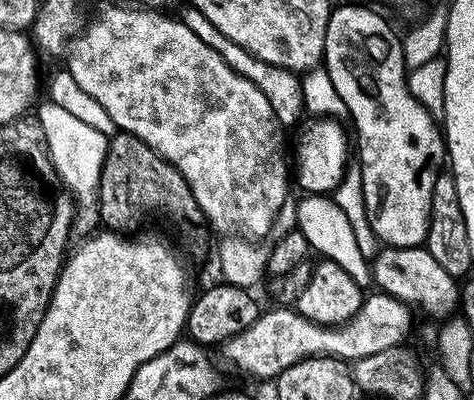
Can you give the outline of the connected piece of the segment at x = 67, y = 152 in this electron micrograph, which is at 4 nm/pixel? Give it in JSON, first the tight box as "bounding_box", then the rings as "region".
{"bounding_box":[37,101,109,233],"region":[[[50,101],[41,103],[38,104],[40,107],[37,121],[43,126],[45,141],[55,166],[55,172],[59,174],[64,187],[71,192],[71,198],[77,204],[74,230],[76,232],[87,231],[83,233],[94,232],[99,223],[99,182],[109,139],[97,129],[73,117],[68,110],[59,105]]]}

